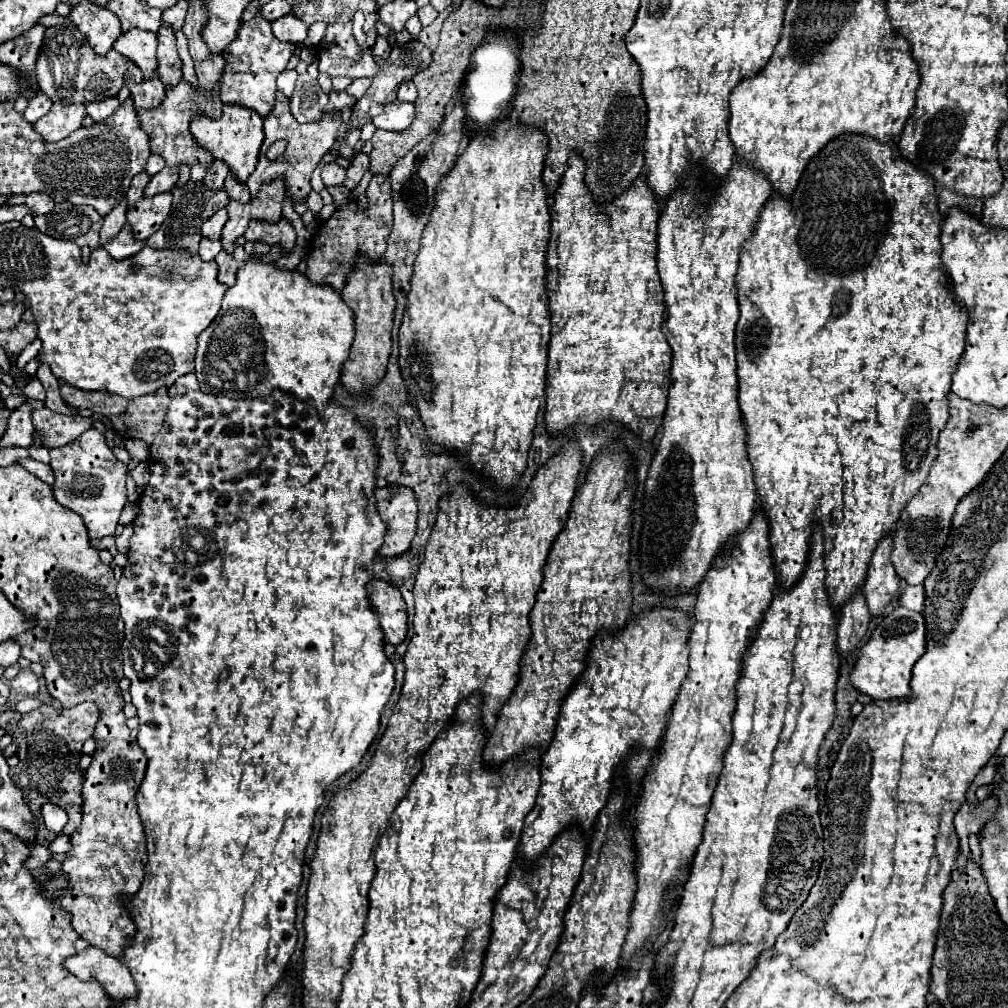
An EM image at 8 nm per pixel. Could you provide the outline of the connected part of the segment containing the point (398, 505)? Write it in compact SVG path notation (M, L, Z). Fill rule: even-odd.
M387 485L375 491L377 511L387 525L385 541L379 549L383 557L397 557L409 549L417 523L417 501L413 491L399 485Z

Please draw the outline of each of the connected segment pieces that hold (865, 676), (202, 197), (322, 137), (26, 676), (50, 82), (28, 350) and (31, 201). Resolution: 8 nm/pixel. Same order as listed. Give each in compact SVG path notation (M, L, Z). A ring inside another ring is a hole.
M897 607L881 619L871 639L861 647L859 659L851 671L851 683L871 699L905 699L911 695L911 669L925 653L925 619L921 613Z
M185 183L181 187L173 187L173 207L169 217L163 221L157 233L153 233L147 239L147 245L153 249L185 249L191 251L193 255L197 253L199 241L201 241L201 223L205 223L215 211L225 207L229 203L229 197L225 191L209 191L203 187L203 183Z
M277 93L277 103L275 109L271 111L269 119L265 121L265 141L261 145L261 153L259 153L259 163L257 169L251 173L251 177L247 179L247 187L251 191L251 197L257 195L259 187L263 183L269 183L277 177L285 177L285 185L287 185L287 197L293 199L293 203L305 203L307 195L311 193L311 173L315 171L317 163L323 159L325 153L329 153L329 149L333 147L333 143L337 141L337 133L339 133L339 125L341 125L341 115L335 113L325 113L321 121L315 123L297 123L295 117L289 111L289 101L283 97L283 93ZM275 141L287 141L287 149L281 157L277 157L275 161L267 161L265 159L265 151L269 149L271 143Z
M21 669L19 675L11 681L11 689L21 695L21 697L27 697L27 695L35 695L39 691L39 677L31 671L31 669Z
M65 23L61 27L51 27L45 31L45 39L41 45L41 53L37 59L35 79L39 83L39 91L47 93L53 103L93 103L107 97L117 97L119 89L125 85L125 77L131 75L133 81L143 81L141 71L117 51L109 51L107 55L97 55L89 47L87 39L79 33L73 23Z
M35 339L31 345L27 345L25 349L23 349L23 353L17 357L17 367L23 371L25 369L25 365L37 355L37 351L41 349L41 341L39 339Z
M29 193L29 195L11 195L7 199L9 205L25 205L31 207L31 213L39 215L39 213L49 213L53 209L53 199L47 193Z

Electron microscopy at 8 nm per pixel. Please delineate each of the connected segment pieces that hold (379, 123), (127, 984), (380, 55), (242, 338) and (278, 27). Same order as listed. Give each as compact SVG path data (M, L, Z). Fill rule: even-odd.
M393 101L387 103L383 113L373 117L373 125L387 131L405 131L407 125L411 125L415 119L415 103L401 103Z
M87 947L85 951L69 955L63 965L83 981L99 981L111 999L125 999L137 993L129 969L123 967L117 957L103 953L99 947Z
M377 37L377 43L375 43L375 47L373 47L373 57L375 57L377 61L387 61L389 55L391 55L391 47L389 47L387 39L385 39L385 37Z
M253 257L237 271L237 281L227 289L217 319L203 333L199 333L195 375L203 393L221 393L233 399L257 399L279 389L295 395L295 399L303 399L321 413L333 397L335 385L343 373L341 369L349 356L353 333L353 313L343 303L339 293L325 285L313 285L299 271L281 271L275 269L273 263L259 263L257 257ZM237 375L245 375L245 383L237 385Z
M293 13L273 21L271 27L279 41L289 41L289 43L303 43L307 37L307 31L309 31L309 27Z

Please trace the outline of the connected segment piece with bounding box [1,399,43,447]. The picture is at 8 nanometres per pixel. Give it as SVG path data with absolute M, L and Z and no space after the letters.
M29 399L29 403L15 409L15 413L9 417L7 433L1 437L1 447L31 447L35 437L35 427L31 423L31 411L43 407L41 401Z

